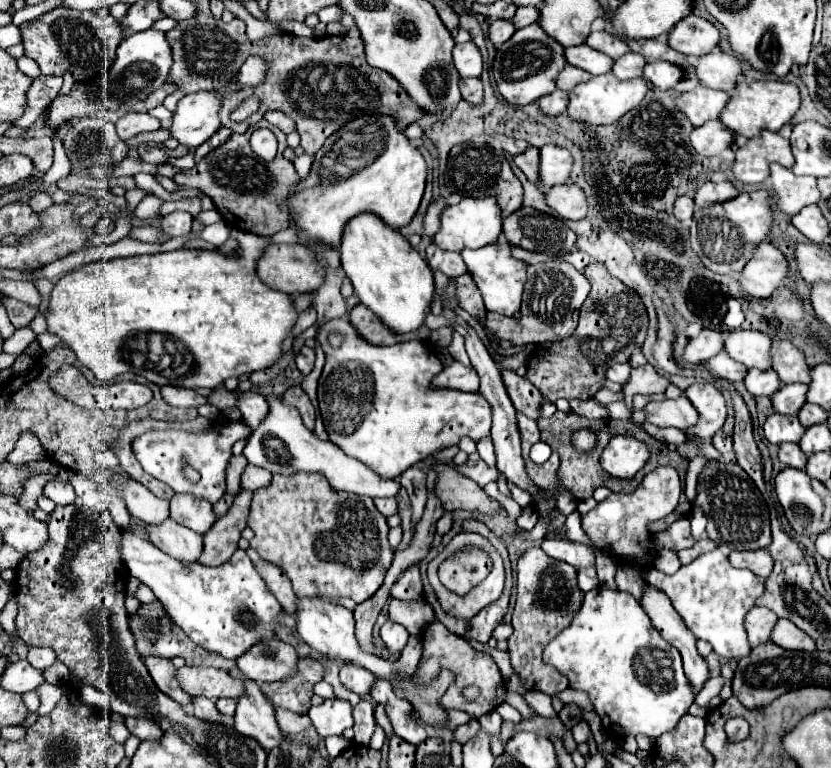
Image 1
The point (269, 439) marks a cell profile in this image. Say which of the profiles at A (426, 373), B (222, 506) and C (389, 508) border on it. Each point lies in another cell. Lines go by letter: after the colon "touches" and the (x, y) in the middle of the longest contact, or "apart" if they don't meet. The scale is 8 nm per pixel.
A: touches (361, 462)
B: apart
C: touches (383, 497)

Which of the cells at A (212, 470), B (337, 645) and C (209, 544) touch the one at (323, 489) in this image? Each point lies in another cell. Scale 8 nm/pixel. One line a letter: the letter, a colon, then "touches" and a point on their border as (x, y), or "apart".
A: apart
B: touches (316, 598)
C: touches (249, 509)

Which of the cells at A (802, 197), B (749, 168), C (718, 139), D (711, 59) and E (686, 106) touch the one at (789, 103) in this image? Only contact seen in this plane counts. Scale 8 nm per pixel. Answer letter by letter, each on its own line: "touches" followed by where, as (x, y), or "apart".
A: apart
B: touches (760, 132)
C: touches (726, 127)
D: touches (735, 84)
E: touches (724, 105)

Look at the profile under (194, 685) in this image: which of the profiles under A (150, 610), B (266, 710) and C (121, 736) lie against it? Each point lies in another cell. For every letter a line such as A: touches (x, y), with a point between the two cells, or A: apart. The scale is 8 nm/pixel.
A: touches (216, 668)
B: touches (243, 688)
C: apart

